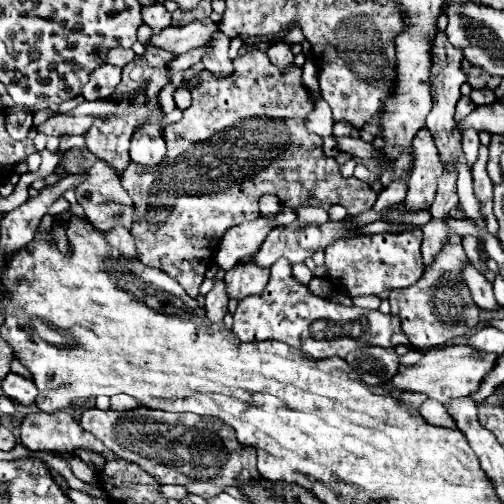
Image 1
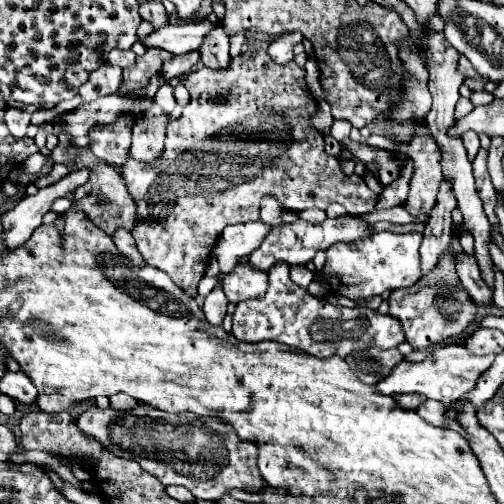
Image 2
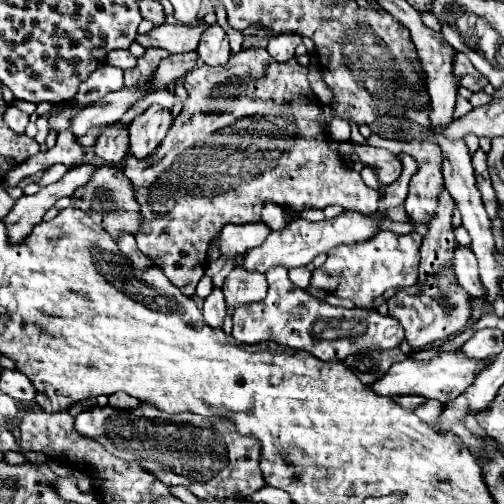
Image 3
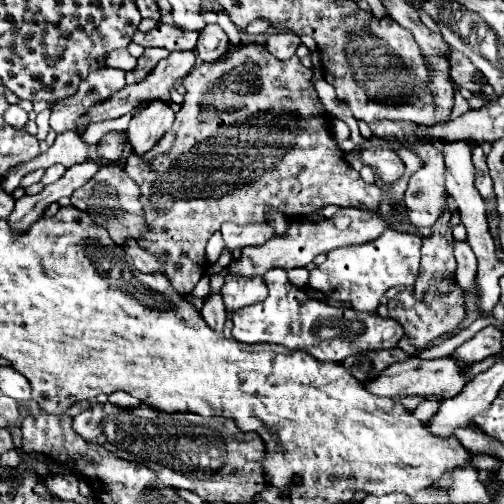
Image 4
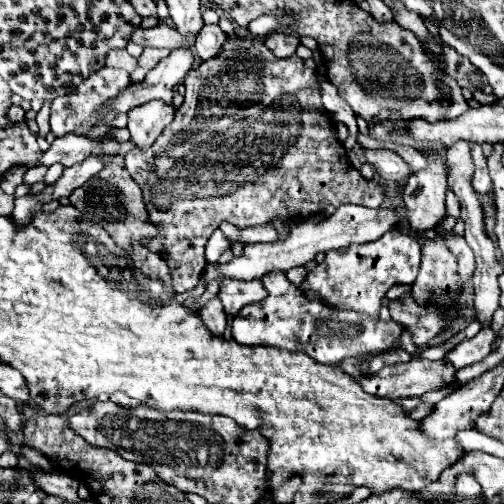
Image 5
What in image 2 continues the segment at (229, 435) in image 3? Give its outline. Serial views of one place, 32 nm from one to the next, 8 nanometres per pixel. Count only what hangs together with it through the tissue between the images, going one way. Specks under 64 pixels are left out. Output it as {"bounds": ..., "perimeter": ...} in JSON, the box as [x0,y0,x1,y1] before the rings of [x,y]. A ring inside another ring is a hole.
{"bounds":[76,404,264,500],"perimeter":[[[140,404],[134,410],[124,412],[92,406],[78,416],[76,426],[80,432],[96,438],[114,456],[136,460],[164,486],[186,486],[196,498],[202,500],[220,500],[230,494],[232,488],[258,492],[264,486],[256,464],[258,444],[238,438],[236,430],[224,420],[204,418],[202,428],[198,428],[194,414],[166,414],[152,406]]]}

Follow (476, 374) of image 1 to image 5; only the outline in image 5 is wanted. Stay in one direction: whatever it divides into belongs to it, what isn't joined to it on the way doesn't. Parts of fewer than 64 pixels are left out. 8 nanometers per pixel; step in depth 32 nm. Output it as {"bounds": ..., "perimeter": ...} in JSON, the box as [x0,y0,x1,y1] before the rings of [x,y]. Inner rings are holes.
{"bounds":[356,358,458,400],"perimeter":[[[412,358],[410,362],[400,364],[400,366],[384,366],[378,374],[356,378],[356,382],[364,388],[364,392],[374,394],[378,398],[388,398],[388,400],[422,396],[430,390],[438,390],[444,386],[458,386],[452,368],[448,368],[448,364],[444,364],[444,360],[432,362],[432,360],[424,360],[424,358]]]}

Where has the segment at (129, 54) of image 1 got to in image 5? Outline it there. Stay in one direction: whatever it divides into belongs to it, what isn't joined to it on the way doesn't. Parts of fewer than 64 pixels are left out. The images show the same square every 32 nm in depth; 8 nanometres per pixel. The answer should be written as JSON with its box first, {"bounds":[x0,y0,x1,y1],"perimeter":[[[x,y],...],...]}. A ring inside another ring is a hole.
{"bounds":[106,48,136,72],"perimeter":[[[120,48],[120,50],[108,52],[108,56],[106,56],[106,66],[110,66],[110,68],[122,68],[122,70],[126,70],[126,72],[134,72],[136,60],[126,52],[126,48]]]}

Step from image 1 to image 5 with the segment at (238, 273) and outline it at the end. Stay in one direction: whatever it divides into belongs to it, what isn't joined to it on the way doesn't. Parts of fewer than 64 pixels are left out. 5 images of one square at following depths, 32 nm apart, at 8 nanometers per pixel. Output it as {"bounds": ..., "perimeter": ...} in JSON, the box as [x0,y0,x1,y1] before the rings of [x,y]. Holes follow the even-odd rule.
{"bounds":[218,280,266,316],"perimeter":[[[228,280],[228,284],[220,284],[220,292],[218,292],[218,300],[222,302],[224,312],[228,316],[236,316],[244,304],[260,302],[264,296],[266,292],[260,280],[252,280],[248,284],[240,284],[240,280],[238,282]]]}

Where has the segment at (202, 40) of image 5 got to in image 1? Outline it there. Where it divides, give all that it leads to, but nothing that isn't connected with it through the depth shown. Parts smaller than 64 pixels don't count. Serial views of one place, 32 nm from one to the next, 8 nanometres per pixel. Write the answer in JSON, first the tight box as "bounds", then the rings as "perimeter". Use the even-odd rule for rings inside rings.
{"bounds":[202,32,232,74],"perimeter":[[[216,32],[210,42],[206,42],[202,64],[206,70],[212,70],[214,74],[228,74],[232,72],[232,60],[228,58],[228,44],[230,40],[224,36],[224,32]]]}

